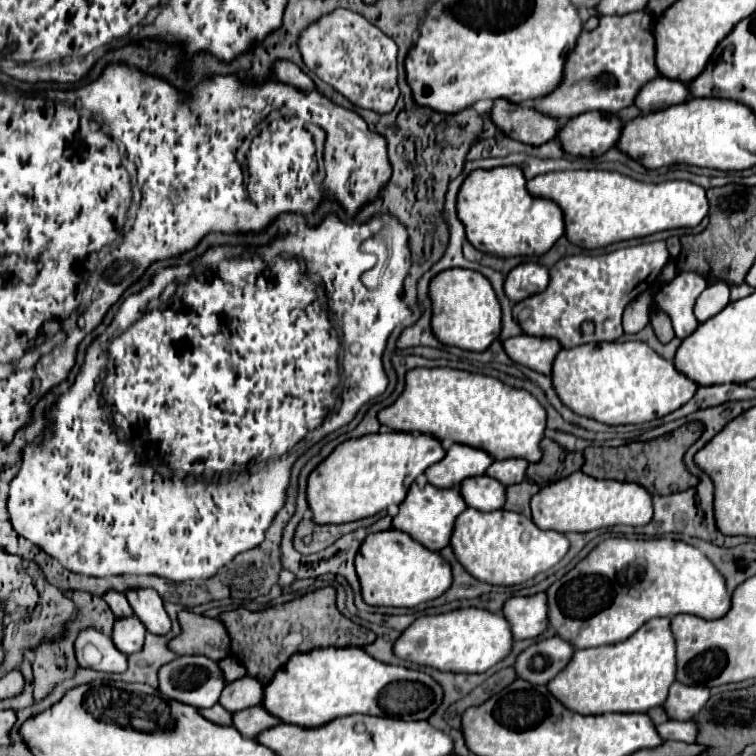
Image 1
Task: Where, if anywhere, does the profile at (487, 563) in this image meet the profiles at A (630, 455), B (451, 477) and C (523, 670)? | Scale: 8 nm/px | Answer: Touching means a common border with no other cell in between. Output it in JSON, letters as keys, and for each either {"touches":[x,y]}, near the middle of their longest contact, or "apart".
{"A":"apart","B":"apart","C":"apart"}

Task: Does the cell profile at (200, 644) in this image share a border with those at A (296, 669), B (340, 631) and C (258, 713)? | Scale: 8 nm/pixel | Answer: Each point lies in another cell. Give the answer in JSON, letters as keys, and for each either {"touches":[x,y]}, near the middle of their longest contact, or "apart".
{"A":"apart","B":{"touches":[227,634]},"C":"apart"}

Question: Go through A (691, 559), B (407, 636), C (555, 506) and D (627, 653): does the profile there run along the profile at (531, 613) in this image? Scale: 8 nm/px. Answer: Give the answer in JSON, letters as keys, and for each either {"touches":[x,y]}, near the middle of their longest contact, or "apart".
{"A":{"touches":[547,609]},"B":{"touches":[508,625]},"C":"apart","D":"apart"}

